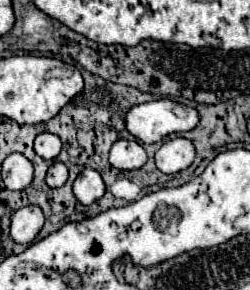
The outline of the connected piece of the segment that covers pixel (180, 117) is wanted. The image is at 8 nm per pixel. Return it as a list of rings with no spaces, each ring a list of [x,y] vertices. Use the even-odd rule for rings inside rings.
[[[169,98],[137,104],[127,112],[127,130],[143,144],[161,142],[167,134],[187,132],[199,124],[199,112],[193,106]]]

